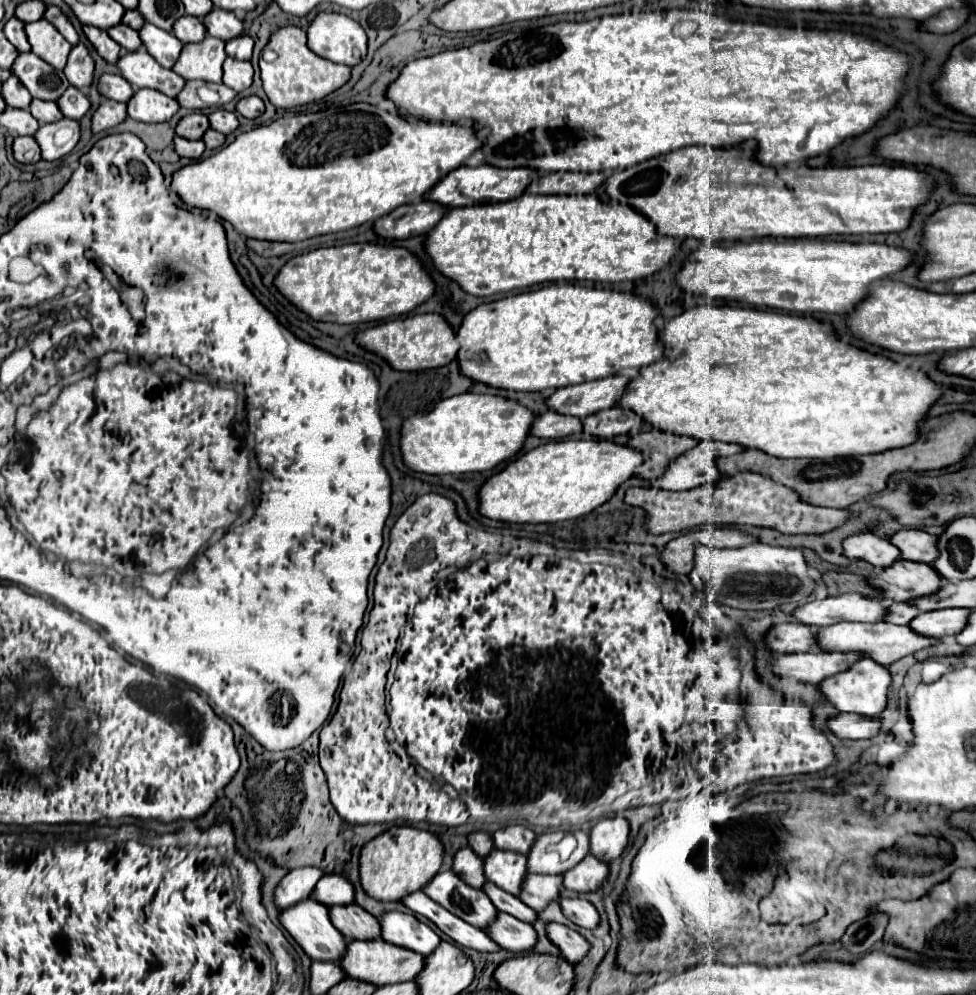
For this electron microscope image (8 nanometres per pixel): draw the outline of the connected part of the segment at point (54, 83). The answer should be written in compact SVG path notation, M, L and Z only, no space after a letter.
M22 53L16 59L12 73L22 81L24 87L28 87L32 97L44 101L58 101L64 89L70 87L62 69L52 69L52 65L34 53Z

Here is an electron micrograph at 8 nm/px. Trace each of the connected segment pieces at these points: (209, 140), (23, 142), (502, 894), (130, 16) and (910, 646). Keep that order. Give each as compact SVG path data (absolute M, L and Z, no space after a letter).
M208 129L206 133L204 133L204 143L206 143L206 149L218 149L218 147L222 147L224 145L224 141L226 141L226 135L222 135L222 133L218 133L218 131L214 131L214 129Z
M16 137L14 139L14 159L18 163L38 163L42 159L40 147L34 137Z
M486 883L484 885L484 891L486 895L490 897L490 901L498 907L498 911L504 911L504 913L510 913L514 915L516 919L520 921L526 921L526 923L534 923L538 919L538 911L534 909L528 909L528 905L524 905L524 901L520 901L516 895L492 885L492 883Z
M132 9L132 11L126 11L124 13L124 19L122 19L124 25L132 27L132 29L140 29L140 25L144 25L144 17L140 17L140 11L138 9Z
M836 623L818 629L818 647L822 651L862 651L866 657L878 661L880 665L890 665L906 655L912 655L920 649L938 643L940 639L924 637L916 633L910 625L894 625L894 623Z

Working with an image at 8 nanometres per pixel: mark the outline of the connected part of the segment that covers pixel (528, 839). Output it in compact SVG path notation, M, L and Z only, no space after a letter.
M510 825L510 827L496 831L492 837L494 837L496 849L506 849L506 851L516 851L516 853L526 855L528 849L532 849L538 835L528 827Z

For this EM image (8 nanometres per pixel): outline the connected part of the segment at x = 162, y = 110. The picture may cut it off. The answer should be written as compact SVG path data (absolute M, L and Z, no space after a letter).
M140 89L128 101L128 117L142 123L164 123L178 113L180 105L176 99L166 97L154 89Z

